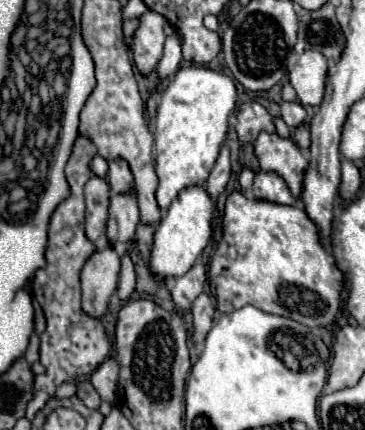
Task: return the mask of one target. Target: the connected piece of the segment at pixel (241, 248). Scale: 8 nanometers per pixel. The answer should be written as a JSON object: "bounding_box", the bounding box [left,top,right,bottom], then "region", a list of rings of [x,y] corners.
{"bounding_box":[208,190,342,328],"region":[[[238,190],[226,198],[222,238],[212,254],[208,276],[216,288],[216,308],[222,314],[250,304],[262,312],[318,328],[332,324],[340,308],[342,274],[320,244],[320,232],[304,208],[248,200]]]}

